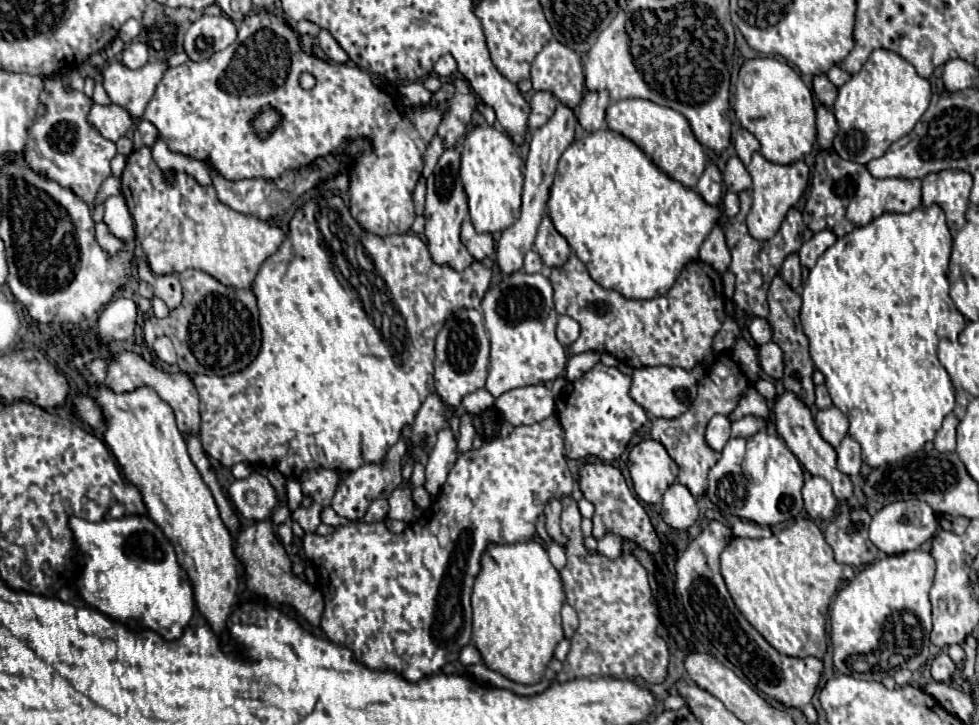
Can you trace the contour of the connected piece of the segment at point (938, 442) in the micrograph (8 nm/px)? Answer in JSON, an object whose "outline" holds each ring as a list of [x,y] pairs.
{"outline":[[[951,412],[945,420],[943,420],[943,426],[941,430],[937,432],[935,436],[935,448],[939,452],[953,452],[955,450],[955,428],[959,424],[959,416],[955,412]]]}

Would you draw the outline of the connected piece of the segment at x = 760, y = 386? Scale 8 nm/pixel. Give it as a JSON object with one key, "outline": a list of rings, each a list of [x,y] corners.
{"outline":[[[759,380],[757,382],[757,390],[761,396],[765,396],[769,402],[775,402],[777,400],[777,390],[775,386],[769,382],[769,380]]]}

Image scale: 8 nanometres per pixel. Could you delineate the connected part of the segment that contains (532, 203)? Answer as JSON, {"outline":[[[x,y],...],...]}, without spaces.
{"outline":[[[557,104],[557,110],[551,116],[551,120],[547,124],[543,124],[543,128],[537,128],[531,134],[529,158],[527,158],[527,166],[525,166],[525,186],[523,186],[521,214],[511,228],[503,230],[503,236],[497,242],[497,262],[499,262],[499,268],[503,270],[503,274],[511,274],[511,272],[521,270],[525,252],[533,248],[535,234],[537,234],[537,228],[539,228],[539,222],[543,218],[545,204],[547,204],[547,198],[549,198],[549,188],[553,184],[557,160],[563,154],[563,150],[575,140],[575,126],[577,126],[575,110],[567,108],[567,104]]]}

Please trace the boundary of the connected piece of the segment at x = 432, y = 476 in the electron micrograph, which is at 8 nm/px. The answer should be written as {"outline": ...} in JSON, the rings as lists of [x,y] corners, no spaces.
{"outline":[[[441,430],[437,434],[437,442],[427,458],[427,466],[425,466],[425,490],[429,492],[429,496],[437,496],[441,486],[447,480],[447,472],[455,466],[457,460],[457,442],[453,438],[451,430]]]}

